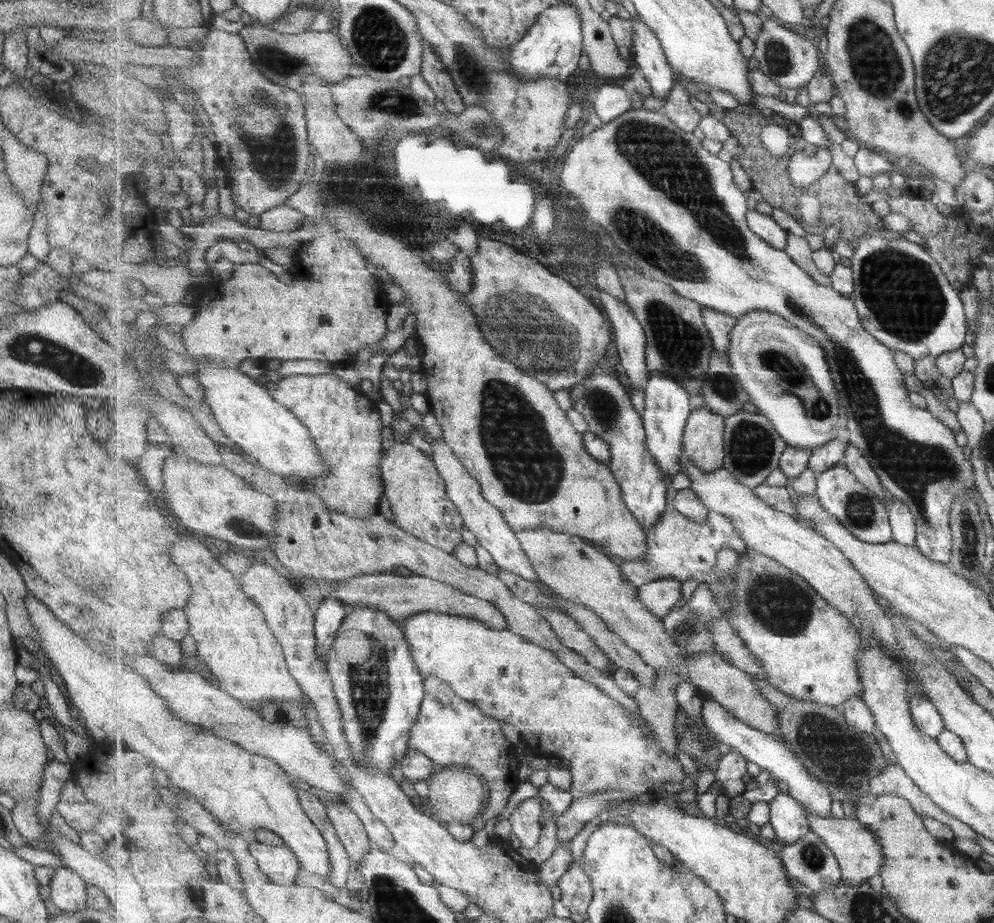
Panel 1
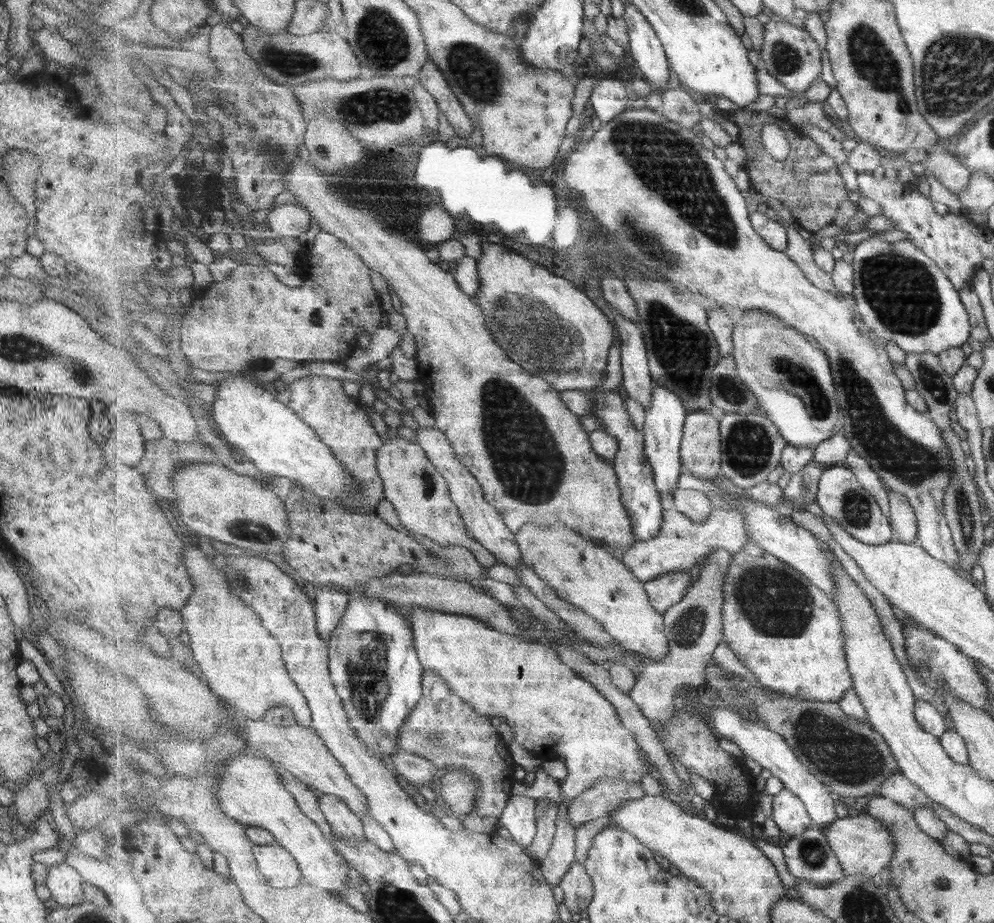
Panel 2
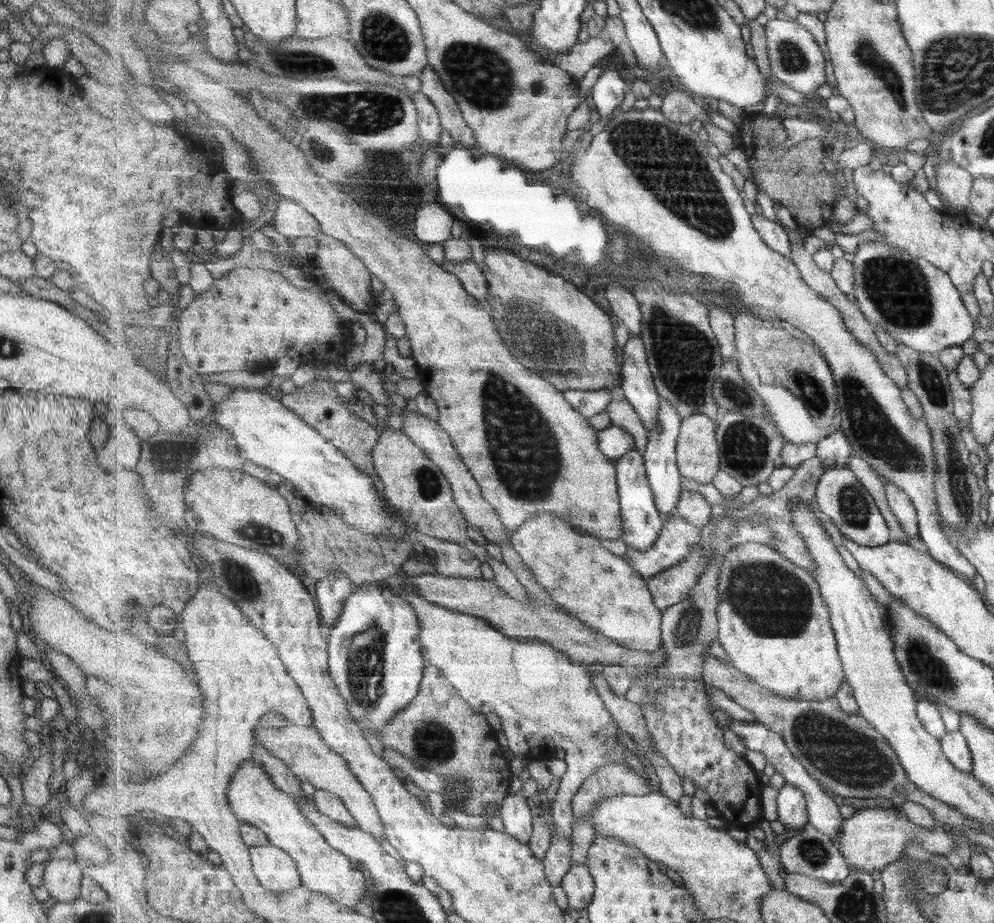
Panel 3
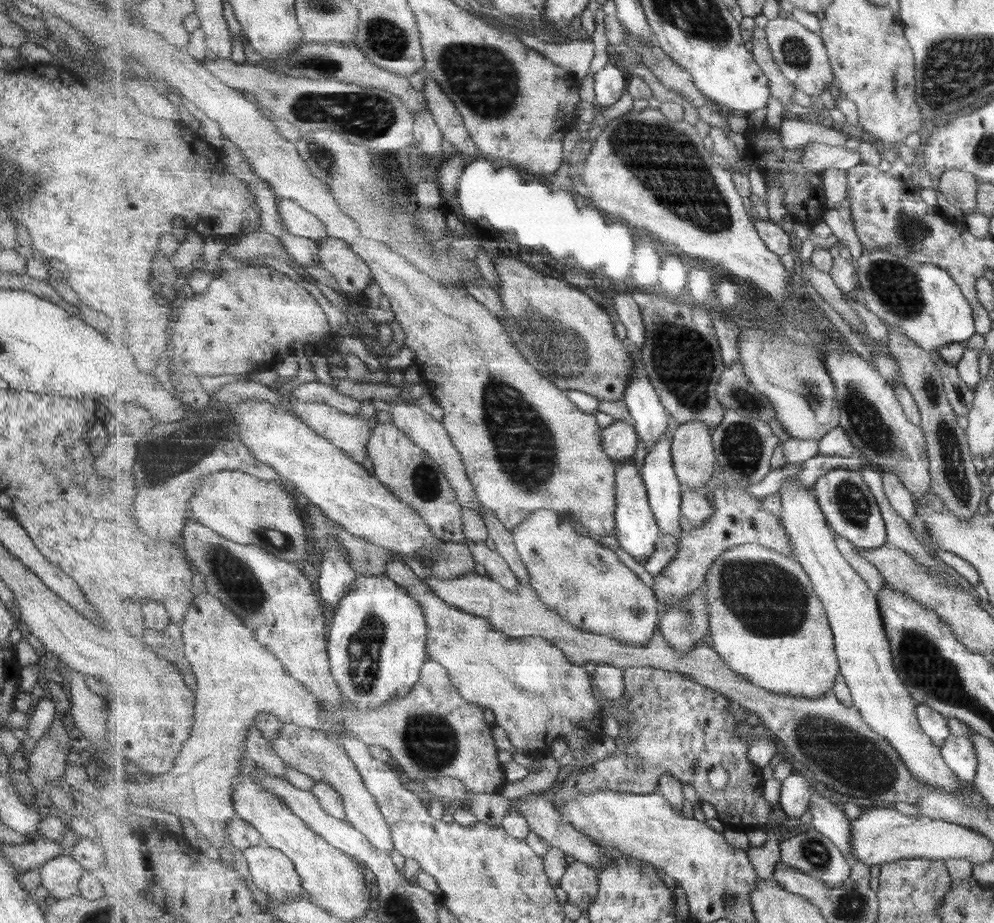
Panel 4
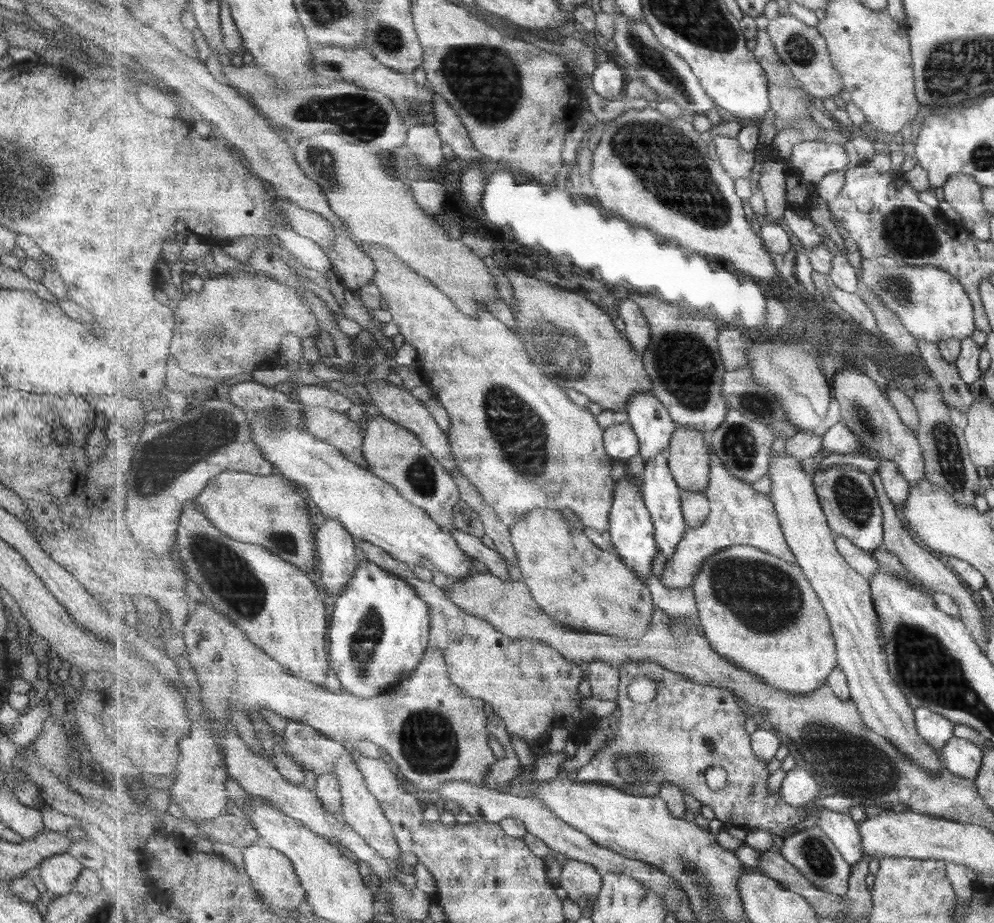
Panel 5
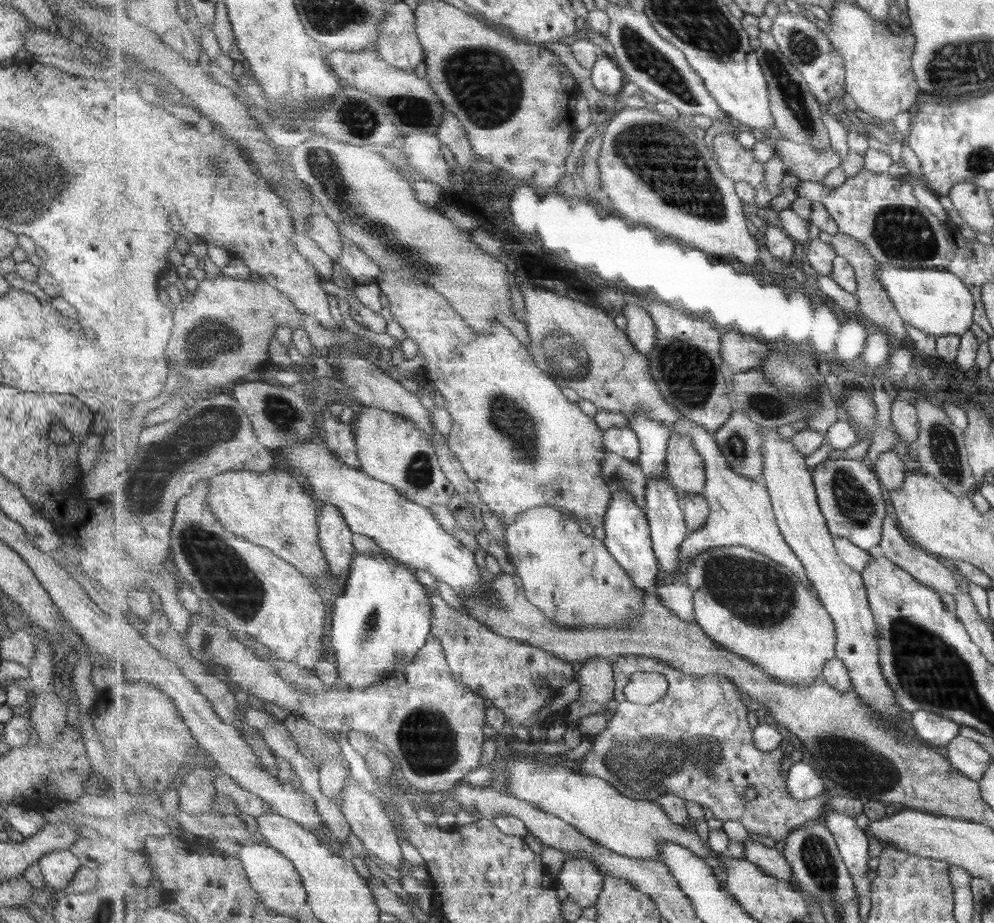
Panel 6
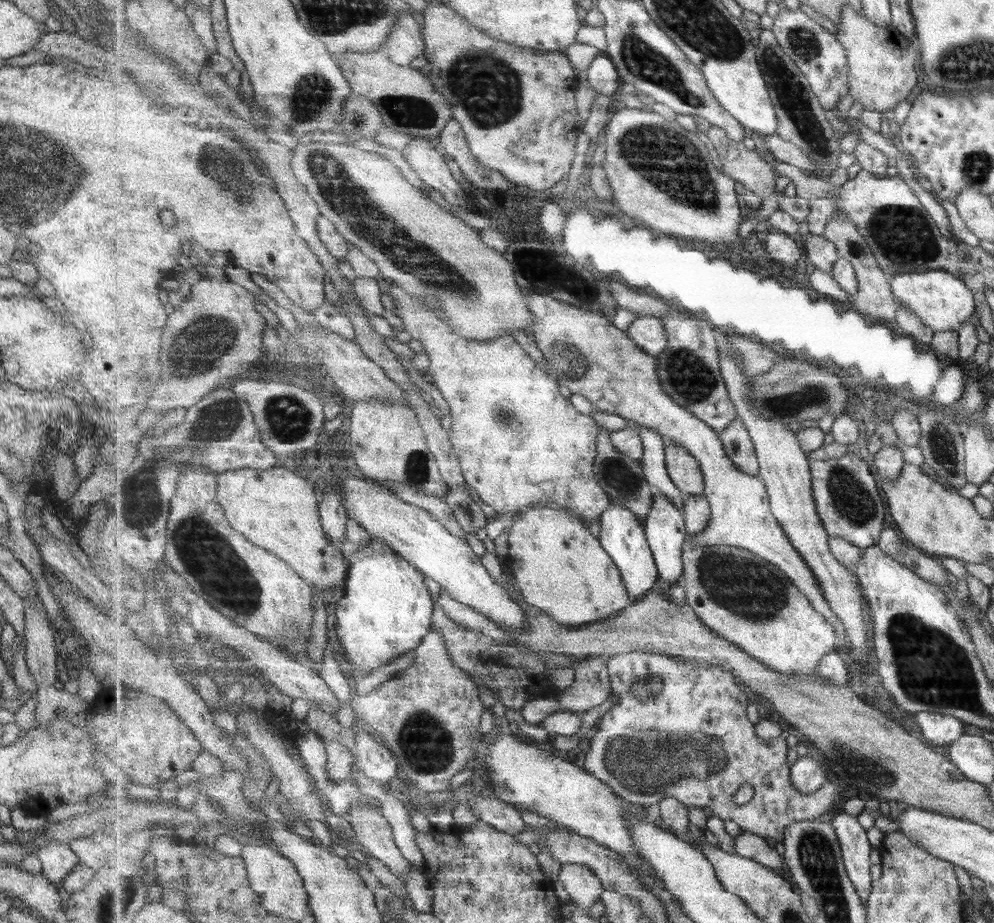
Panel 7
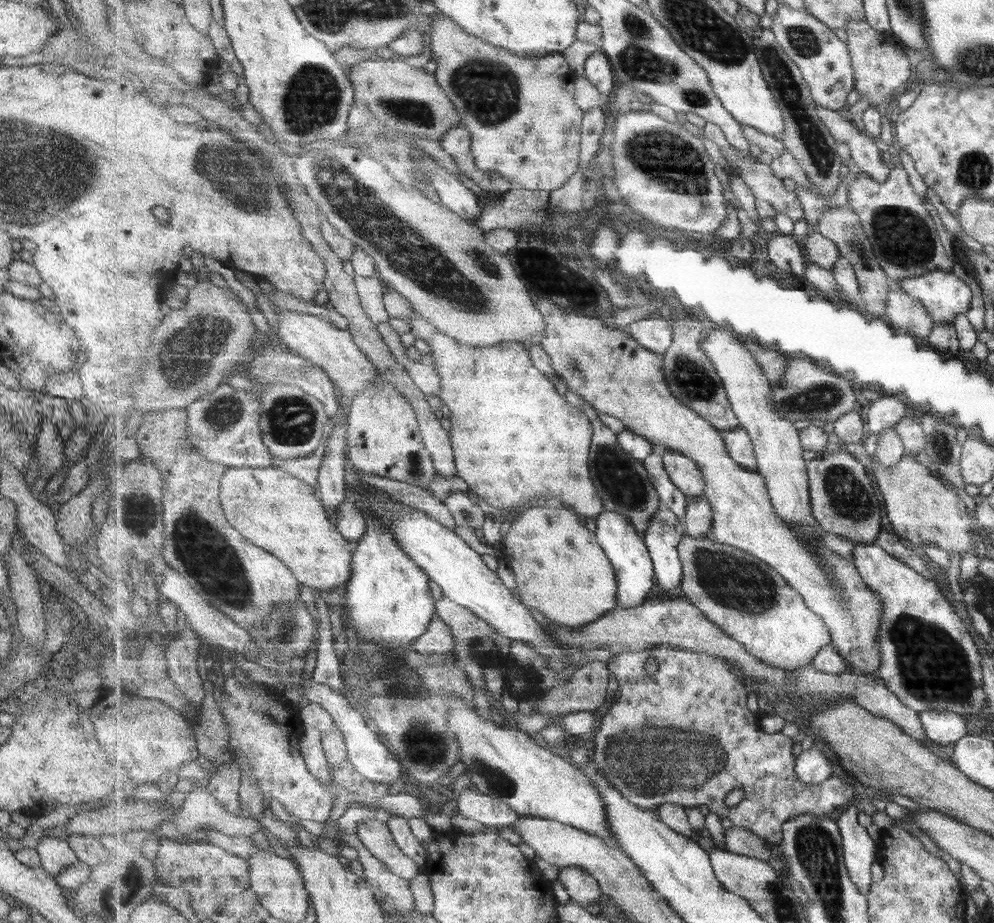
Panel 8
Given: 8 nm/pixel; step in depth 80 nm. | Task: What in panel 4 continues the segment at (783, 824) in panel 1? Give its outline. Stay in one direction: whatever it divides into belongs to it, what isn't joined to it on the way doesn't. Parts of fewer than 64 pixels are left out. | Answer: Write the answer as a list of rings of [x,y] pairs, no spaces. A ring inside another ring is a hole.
[[[798,771],[782,781],[779,803],[789,819],[799,819],[810,808],[810,800],[818,785],[809,782]]]

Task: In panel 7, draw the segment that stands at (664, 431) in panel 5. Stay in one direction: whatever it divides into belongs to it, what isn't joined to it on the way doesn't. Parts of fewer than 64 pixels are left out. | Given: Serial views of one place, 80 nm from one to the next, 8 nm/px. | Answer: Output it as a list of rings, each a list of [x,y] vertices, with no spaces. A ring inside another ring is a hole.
[[[641,427],[639,431],[644,444],[644,455],[640,464],[643,466],[645,479],[683,511],[685,492],[674,483],[668,472],[664,436],[647,427]]]

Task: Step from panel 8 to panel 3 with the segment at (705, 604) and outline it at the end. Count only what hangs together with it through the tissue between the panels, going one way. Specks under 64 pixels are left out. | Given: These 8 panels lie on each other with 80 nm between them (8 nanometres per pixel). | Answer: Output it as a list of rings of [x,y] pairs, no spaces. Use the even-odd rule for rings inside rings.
[[[750,542],[735,546],[726,554],[720,568],[718,589],[718,640],[735,668],[779,696],[813,701],[829,700],[836,696],[836,692],[846,683],[846,672],[831,624],[830,609],[818,580],[811,572],[767,544]]]

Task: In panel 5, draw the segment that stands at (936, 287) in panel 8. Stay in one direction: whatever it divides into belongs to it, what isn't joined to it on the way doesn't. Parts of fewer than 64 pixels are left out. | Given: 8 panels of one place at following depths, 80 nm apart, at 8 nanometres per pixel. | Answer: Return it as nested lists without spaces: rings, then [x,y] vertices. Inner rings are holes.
[[[890,256],[863,258],[862,279],[868,289],[899,316],[903,327],[913,339],[923,339],[935,344],[946,339],[961,342],[974,330],[971,301],[957,277],[945,270],[929,265],[908,265]]]

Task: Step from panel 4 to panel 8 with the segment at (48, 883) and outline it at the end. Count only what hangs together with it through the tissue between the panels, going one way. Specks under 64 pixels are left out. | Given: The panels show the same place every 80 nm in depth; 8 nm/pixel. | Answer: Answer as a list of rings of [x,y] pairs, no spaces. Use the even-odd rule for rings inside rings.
[[[41,836],[36,845],[35,851],[39,855],[39,869],[45,870],[53,878],[57,877],[57,874],[62,872],[64,868],[77,861],[74,853],[66,844],[66,840]]]

